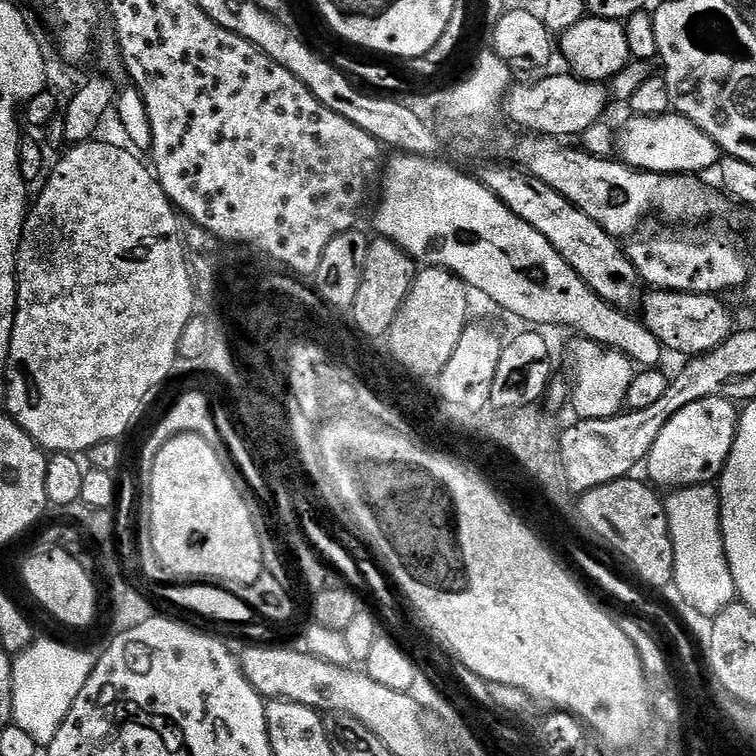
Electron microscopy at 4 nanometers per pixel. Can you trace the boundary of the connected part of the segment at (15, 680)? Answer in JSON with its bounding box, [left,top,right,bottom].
[12,639,97,746]

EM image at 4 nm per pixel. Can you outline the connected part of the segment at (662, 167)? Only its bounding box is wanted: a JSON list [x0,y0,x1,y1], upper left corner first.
[618,116,722,174]

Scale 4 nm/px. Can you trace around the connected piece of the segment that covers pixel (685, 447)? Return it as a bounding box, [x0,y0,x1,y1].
[646,396,738,490]

